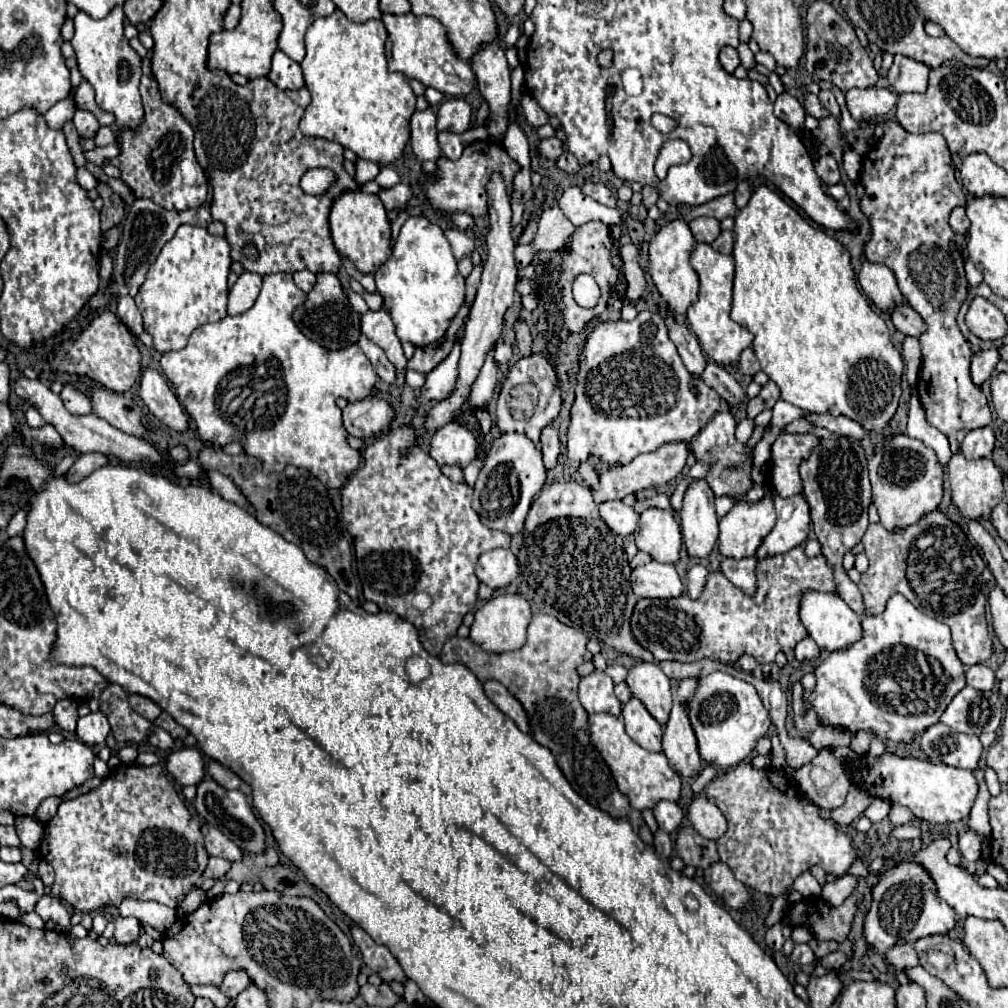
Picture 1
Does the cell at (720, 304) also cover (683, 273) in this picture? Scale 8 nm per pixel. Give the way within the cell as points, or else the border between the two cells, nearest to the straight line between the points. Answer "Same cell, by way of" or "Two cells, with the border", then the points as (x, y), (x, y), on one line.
Two cells, with the border (683, 318), (688, 307), (693, 302), (696, 302), (697, 294), (699, 293), (699, 277), (690, 263), (697, 243)

